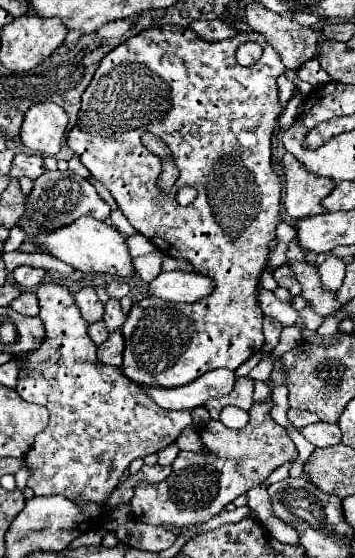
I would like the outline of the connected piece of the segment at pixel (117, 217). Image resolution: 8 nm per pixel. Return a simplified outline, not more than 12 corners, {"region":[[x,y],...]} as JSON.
{"region":[[116,207],[110,213],[112,225],[124,233],[134,235],[134,227],[124,219]]}

